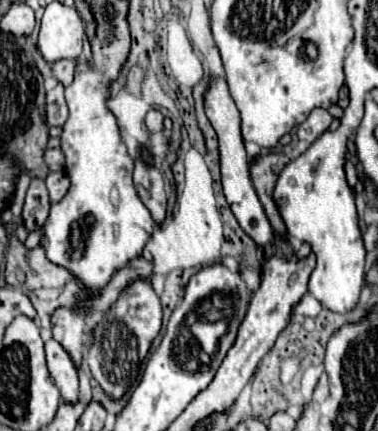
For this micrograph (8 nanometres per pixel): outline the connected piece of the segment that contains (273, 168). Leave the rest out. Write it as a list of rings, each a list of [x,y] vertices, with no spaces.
[[[266,154],[260,156],[256,160],[250,162],[250,174],[252,174],[252,182],[256,188],[256,194],[264,206],[264,212],[274,228],[274,232],[282,234],[286,238],[286,226],[280,218],[280,212],[276,208],[276,202],[272,198],[272,190],[274,184],[278,180],[278,174],[282,172],[282,168],[288,164],[288,158],[284,154]]]

